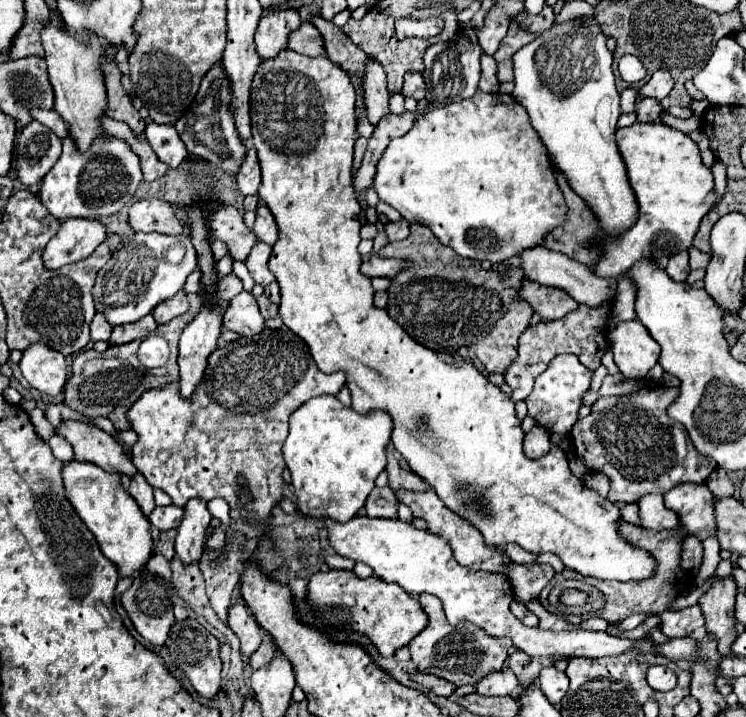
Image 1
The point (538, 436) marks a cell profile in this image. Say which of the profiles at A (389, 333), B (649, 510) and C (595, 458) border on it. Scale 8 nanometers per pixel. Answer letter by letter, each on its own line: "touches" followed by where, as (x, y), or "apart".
A: touches (535, 458)
B: apart
C: apart

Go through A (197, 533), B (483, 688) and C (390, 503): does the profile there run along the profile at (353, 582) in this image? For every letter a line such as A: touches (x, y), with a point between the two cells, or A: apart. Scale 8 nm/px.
A: apart
B: apart
C: apart

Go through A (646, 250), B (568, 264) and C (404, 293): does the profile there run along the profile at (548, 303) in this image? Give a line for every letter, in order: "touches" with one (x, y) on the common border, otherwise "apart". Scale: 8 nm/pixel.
A: apart
B: touches (553, 287)
C: touches (524, 299)

